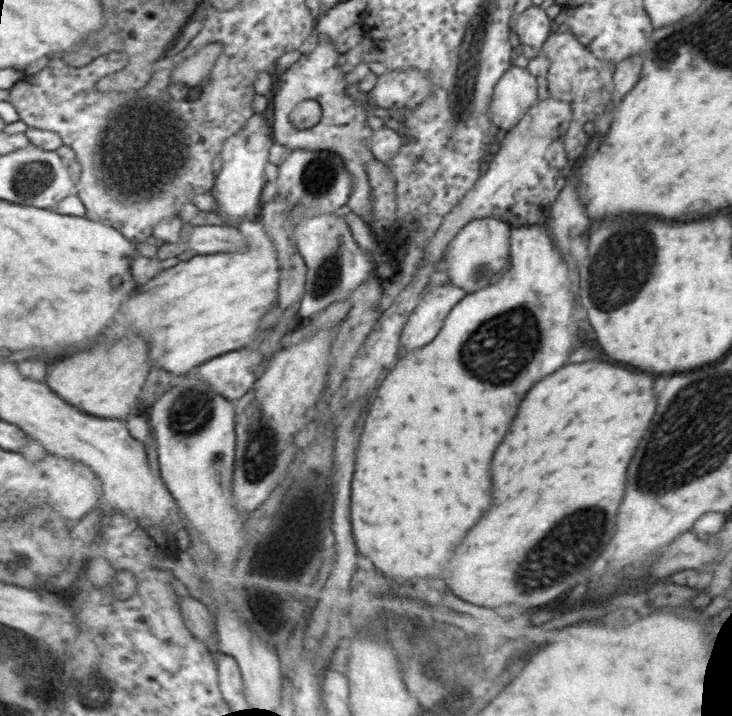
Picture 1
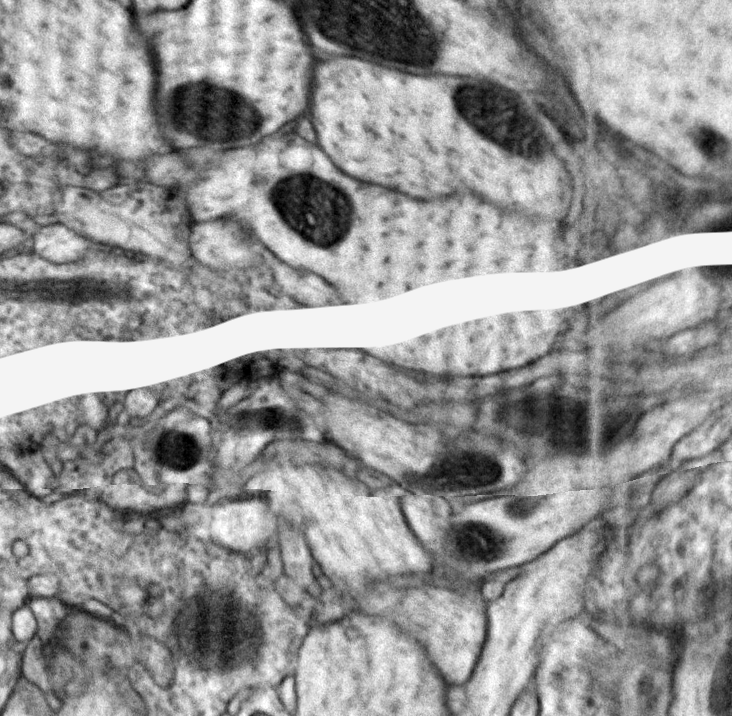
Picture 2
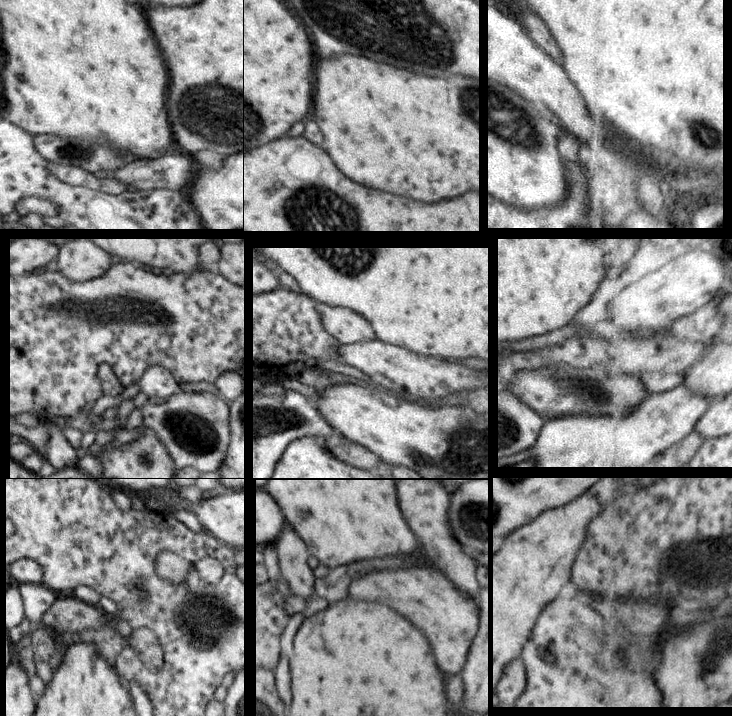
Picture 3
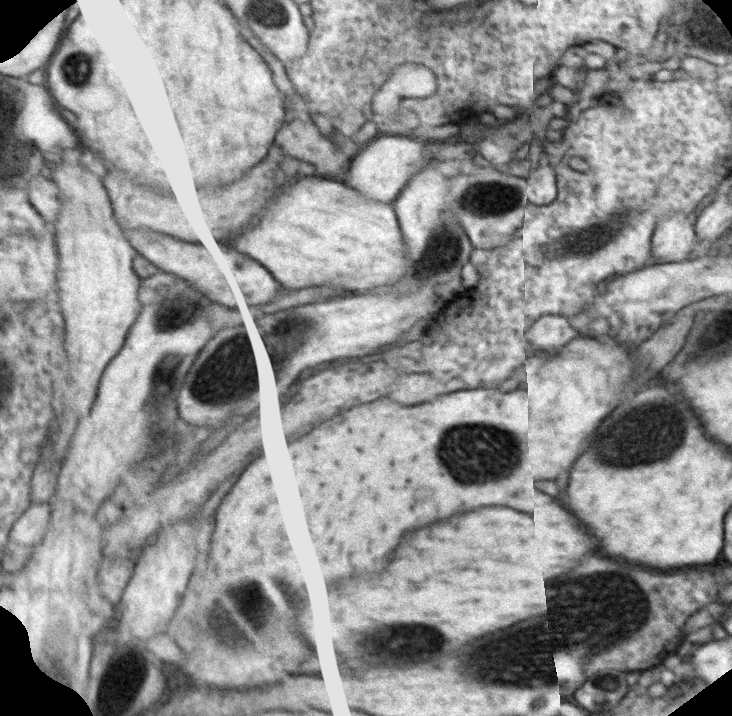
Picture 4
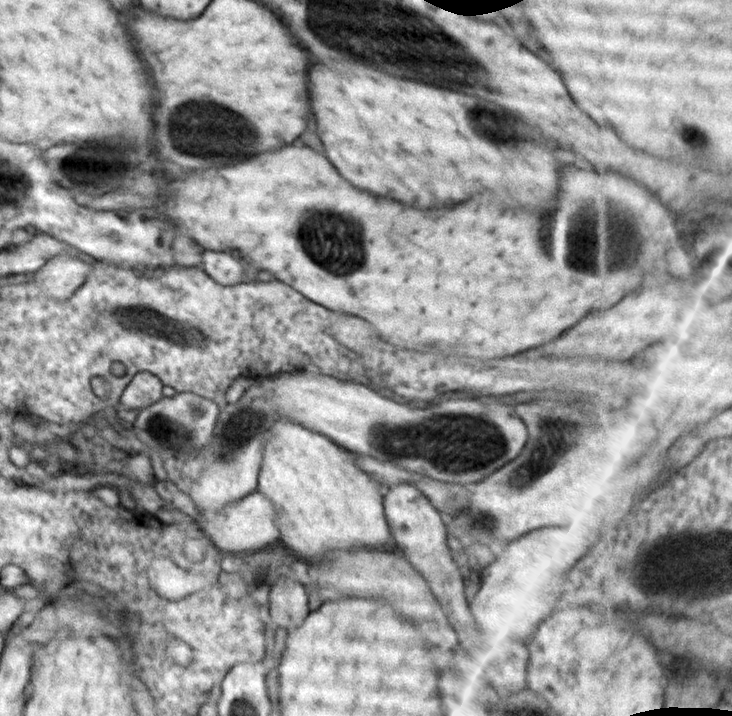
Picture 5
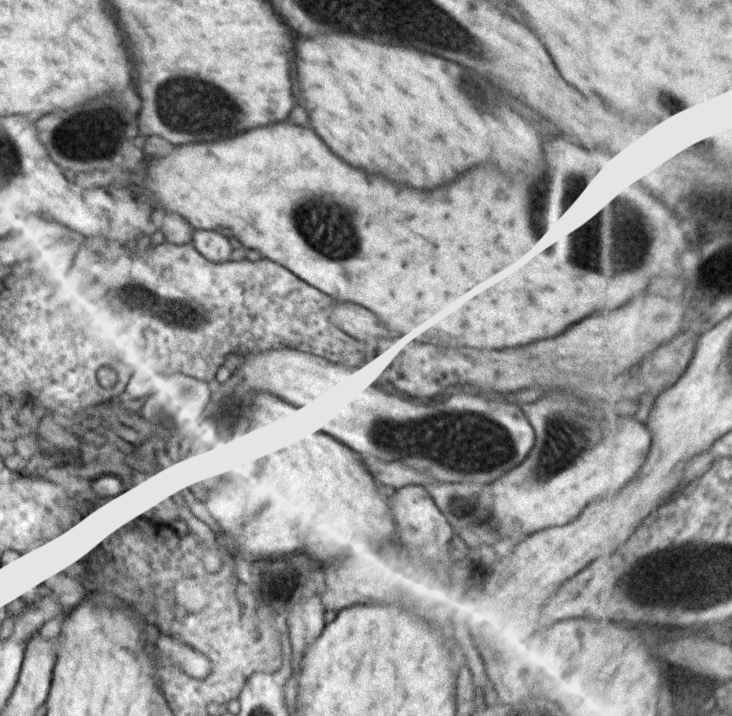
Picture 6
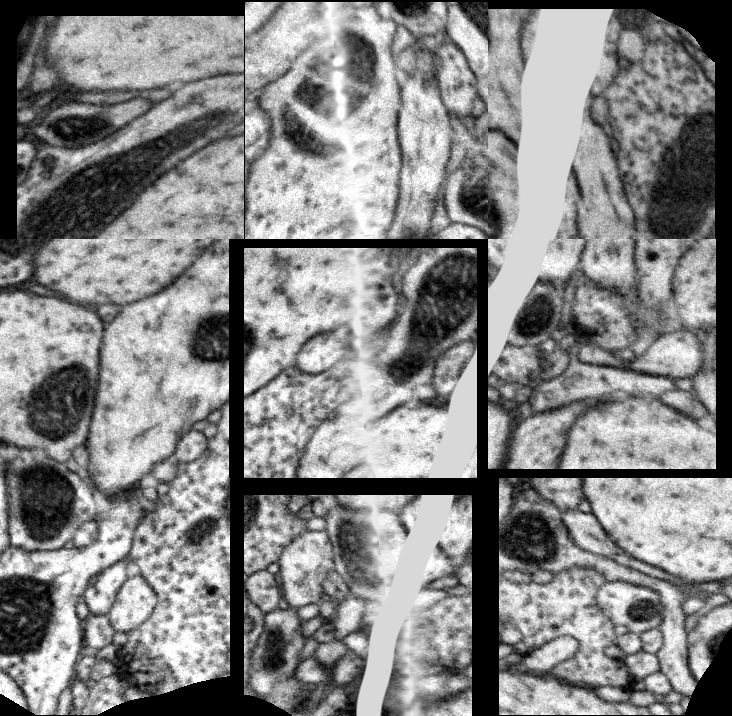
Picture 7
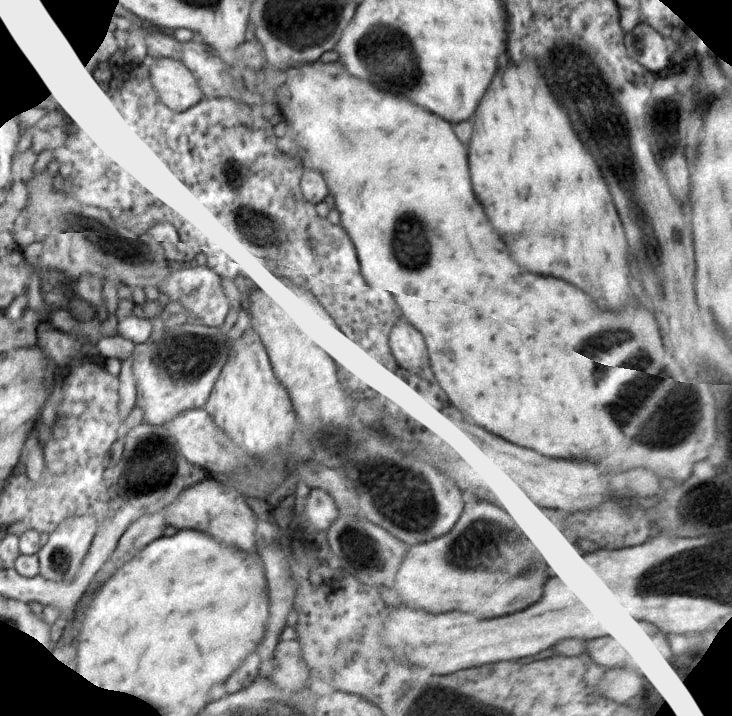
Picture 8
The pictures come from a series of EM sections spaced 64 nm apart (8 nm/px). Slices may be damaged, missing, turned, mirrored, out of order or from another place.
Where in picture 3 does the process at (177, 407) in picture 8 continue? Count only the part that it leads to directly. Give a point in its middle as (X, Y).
(260, 429)

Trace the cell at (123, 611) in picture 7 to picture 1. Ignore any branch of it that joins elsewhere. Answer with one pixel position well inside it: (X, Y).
(515, 93)

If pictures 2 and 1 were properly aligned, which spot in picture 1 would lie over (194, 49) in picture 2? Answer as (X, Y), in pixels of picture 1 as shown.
(690, 258)

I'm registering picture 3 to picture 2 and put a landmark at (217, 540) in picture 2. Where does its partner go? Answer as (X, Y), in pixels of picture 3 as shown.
(205, 529)

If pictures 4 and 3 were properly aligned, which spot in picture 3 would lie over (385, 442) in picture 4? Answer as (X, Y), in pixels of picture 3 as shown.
(409, 304)

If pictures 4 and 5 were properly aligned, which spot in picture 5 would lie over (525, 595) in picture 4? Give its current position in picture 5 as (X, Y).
(379, 96)

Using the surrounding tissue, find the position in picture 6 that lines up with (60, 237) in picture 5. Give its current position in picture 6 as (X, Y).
(50, 216)

